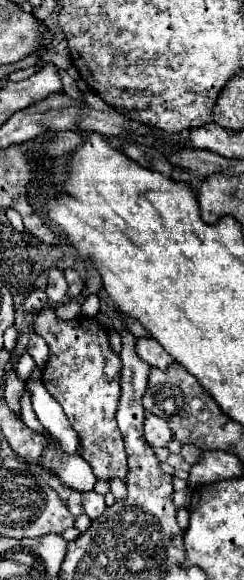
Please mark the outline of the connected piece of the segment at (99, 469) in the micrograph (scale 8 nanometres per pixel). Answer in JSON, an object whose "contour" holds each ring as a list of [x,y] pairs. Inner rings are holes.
{"contour":[[[52,308],[40,310],[34,320],[34,330],[50,348],[48,362],[42,370],[46,390],[64,408],[72,428],[82,442],[82,458],[92,466],[96,478],[126,478],[126,452],[122,434],[116,426],[116,408],[120,398],[120,358],[110,350],[108,330],[96,318],[58,320]]]}

